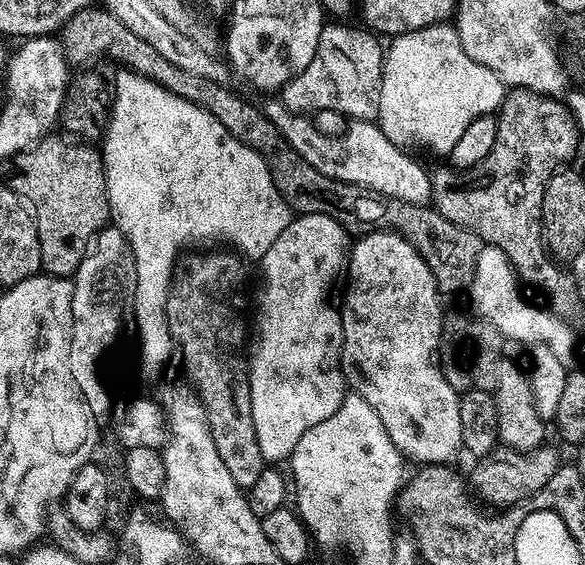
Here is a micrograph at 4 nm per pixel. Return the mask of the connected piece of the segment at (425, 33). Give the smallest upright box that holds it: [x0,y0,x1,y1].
[377,24,507,156]

